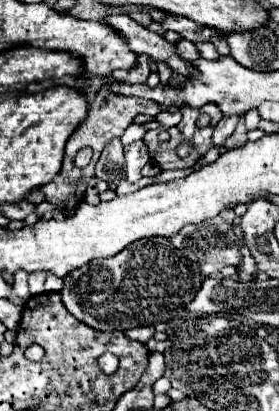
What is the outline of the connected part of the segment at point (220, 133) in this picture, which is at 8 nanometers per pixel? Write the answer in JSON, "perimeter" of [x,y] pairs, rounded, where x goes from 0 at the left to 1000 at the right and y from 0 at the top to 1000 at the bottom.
{"perimeter":[[[796,285],[789,290],[789,299],[781,304],[767,304],[767,333],[760,333],[760,343],[767,343],[767,353],[774,358],[789,358],[796,363],[796,353],[803,353],[803,343],[810,343],[810,333],[846,314],[846,294],[853,294],[853,285]]]}

